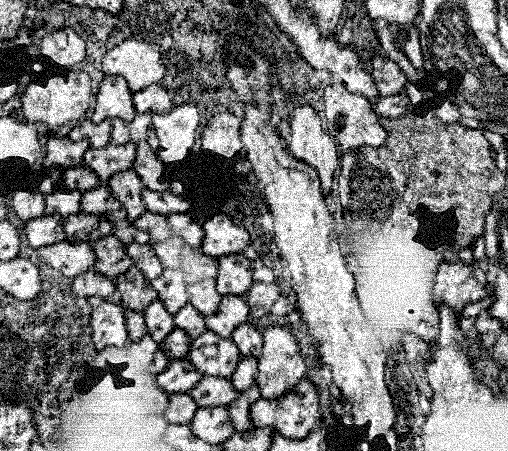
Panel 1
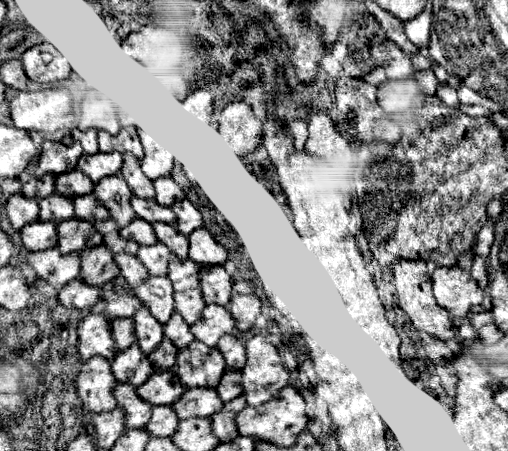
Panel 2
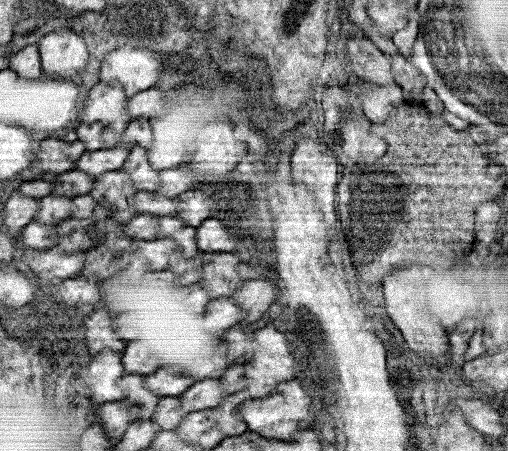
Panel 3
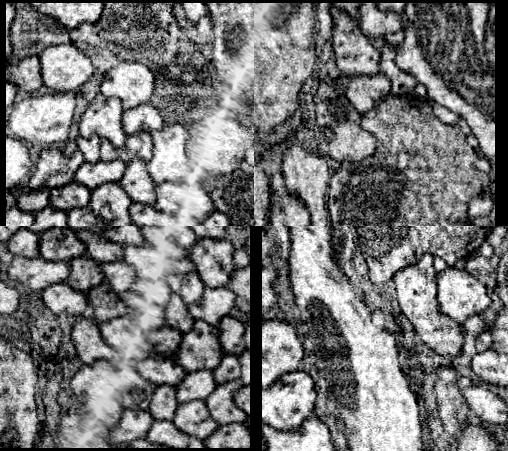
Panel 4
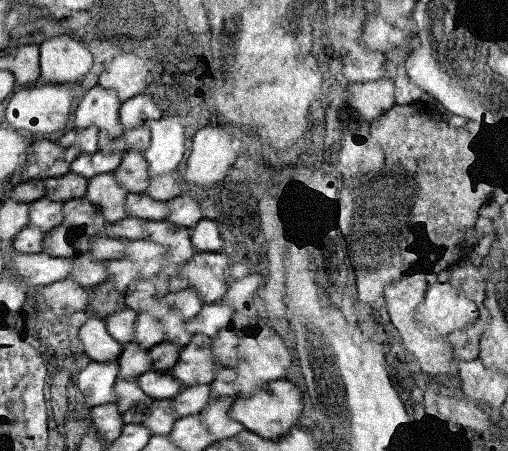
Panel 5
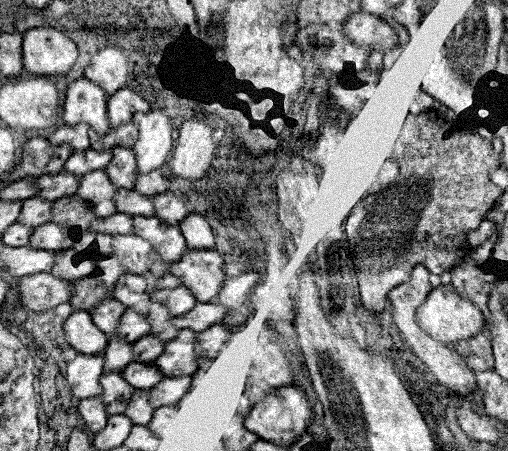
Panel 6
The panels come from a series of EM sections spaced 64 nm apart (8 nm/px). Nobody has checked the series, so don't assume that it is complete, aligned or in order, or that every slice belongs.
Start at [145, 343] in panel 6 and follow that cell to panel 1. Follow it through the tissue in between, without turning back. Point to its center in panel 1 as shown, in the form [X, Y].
[177, 346]

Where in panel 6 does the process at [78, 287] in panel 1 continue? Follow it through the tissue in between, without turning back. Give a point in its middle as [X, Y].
[41, 291]

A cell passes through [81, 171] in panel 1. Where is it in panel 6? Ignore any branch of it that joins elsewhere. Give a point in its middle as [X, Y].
[49, 188]

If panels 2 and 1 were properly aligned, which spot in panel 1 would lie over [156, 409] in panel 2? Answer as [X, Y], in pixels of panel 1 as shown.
[168, 398]

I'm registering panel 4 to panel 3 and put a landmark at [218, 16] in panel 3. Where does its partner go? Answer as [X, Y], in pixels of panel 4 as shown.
[219, 27]

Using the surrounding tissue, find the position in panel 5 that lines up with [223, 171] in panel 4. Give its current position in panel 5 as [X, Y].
[215, 178]

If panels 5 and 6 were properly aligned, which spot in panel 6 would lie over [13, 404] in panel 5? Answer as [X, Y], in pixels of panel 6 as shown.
[3, 398]

